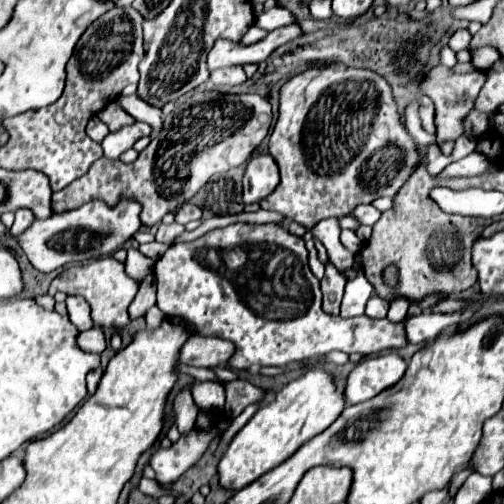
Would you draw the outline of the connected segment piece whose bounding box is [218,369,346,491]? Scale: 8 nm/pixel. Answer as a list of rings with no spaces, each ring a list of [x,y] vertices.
[[[310,369],[302,377],[290,381],[234,435],[218,465],[220,485],[234,491],[244,489],[260,475],[292,457],[302,443],[330,427],[344,407],[344,393],[338,391],[332,375],[324,369]]]

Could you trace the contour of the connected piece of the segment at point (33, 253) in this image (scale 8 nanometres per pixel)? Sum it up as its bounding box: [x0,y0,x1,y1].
[18,199,140,273]

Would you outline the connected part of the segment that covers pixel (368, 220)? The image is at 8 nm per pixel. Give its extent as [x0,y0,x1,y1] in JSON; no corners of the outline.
[352,205,380,225]

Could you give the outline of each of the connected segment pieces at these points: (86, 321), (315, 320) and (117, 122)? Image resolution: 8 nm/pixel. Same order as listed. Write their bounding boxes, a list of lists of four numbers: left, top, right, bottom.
[[66,295,94,331],[154,223,406,369],[96,101,134,131]]

